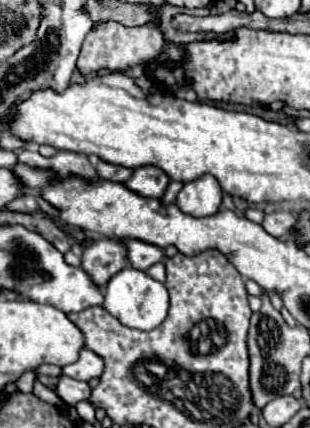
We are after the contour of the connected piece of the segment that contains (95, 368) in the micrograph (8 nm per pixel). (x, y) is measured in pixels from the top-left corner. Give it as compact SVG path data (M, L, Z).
M87 347L81 349L79 359L75 363L61 367L61 375L81 379L81 381L91 381L91 379L99 377L101 373L103 373L103 359Z

